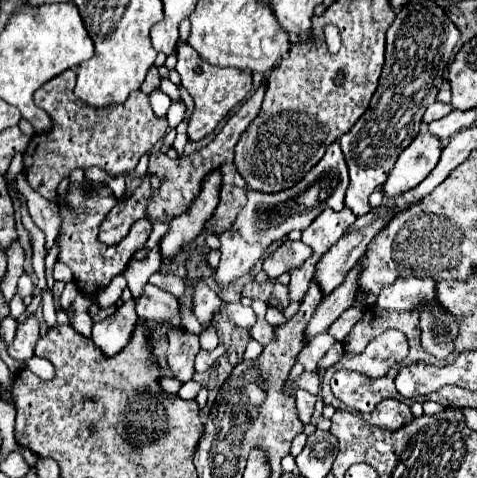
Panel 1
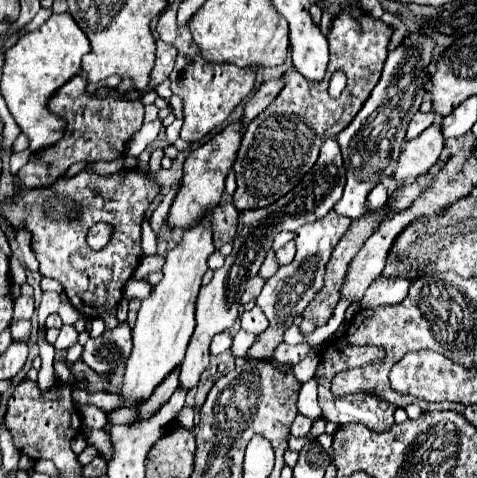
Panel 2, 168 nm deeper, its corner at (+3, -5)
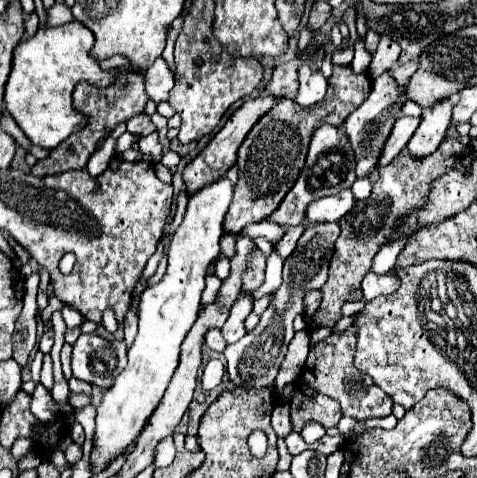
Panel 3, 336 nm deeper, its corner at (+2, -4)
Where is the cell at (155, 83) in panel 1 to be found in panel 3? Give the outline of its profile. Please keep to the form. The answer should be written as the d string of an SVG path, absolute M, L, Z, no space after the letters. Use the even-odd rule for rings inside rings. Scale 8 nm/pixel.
M136 115L136 117L132 117L130 123L126 123L126 125L128 125L128 131L130 131L132 135L136 135L136 137L150 135L150 133L156 129L156 127L152 125L152 121L150 121L148 115Z

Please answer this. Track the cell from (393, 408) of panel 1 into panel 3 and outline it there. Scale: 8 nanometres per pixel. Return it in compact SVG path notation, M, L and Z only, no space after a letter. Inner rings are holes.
M352 325L344 331L332 333L320 343L314 343L310 355L304 363L304 377L316 391L324 391L324 395L336 399L342 407L342 413L354 419L368 419L368 417L386 417L392 413L392 399L380 391L380 387L362 371L354 367L354 353L357 344L357 327Z

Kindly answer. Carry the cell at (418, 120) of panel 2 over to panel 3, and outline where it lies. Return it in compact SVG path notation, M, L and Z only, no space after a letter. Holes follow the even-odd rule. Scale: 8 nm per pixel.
M404 115L398 117L398 121L394 123L394 127L386 139L386 145L382 147L384 151L380 151L376 167L388 165L406 147L406 143L410 141L410 135L414 135L414 131L416 131L416 125L418 125L418 117L404 117Z

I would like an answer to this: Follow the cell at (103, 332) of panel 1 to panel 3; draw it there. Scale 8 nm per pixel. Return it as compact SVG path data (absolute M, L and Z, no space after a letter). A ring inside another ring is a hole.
M94 333L80 335L78 341L72 345L72 377L90 383L92 387L108 389L112 387L112 381L122 369L126 367L126 345L124 341L108 341Z

